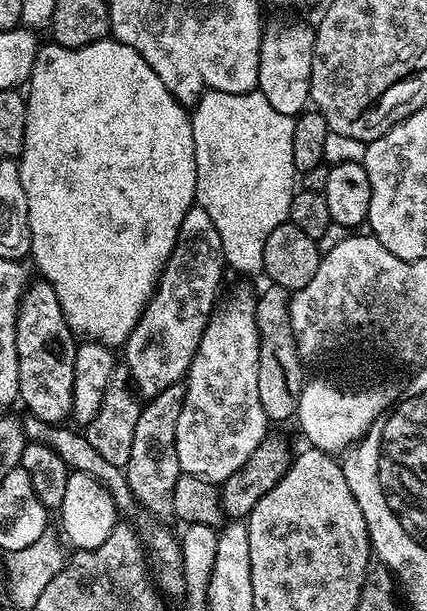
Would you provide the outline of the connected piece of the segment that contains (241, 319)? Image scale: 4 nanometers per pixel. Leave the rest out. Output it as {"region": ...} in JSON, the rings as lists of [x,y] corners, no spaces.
{"region":[[[240,285],[228,298],[217,304],[208,318],[198,351],[190,363],[183,382],[184,402],[178,415],[178,463],[183,472],[200,477],[204,481],[221,483],[246,463],[254,449],[270,433],[266,411],[262,411],[262,399],[258,399],[258,323],[256,322],[257,294]]]}

